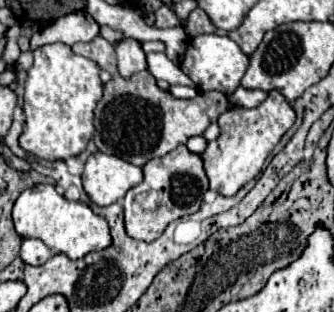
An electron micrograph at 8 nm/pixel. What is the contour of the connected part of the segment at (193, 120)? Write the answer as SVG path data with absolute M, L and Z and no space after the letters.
M100 36L90 42L78 42L72 46L72 50L94 60L102 70L112 74L112 80L104 84L104 98L98 102L94 112L94 144L100 152L118 156L134 166L144 166L156 156L168 154L178 144L186 144L188 138L202 134L228 108L226 94L214 90L198 92L198 96L190 100L178 100L170 92L162 92L156 86L156 78L148 70L132 74L130 78L122 78L116 66L114 44Z

